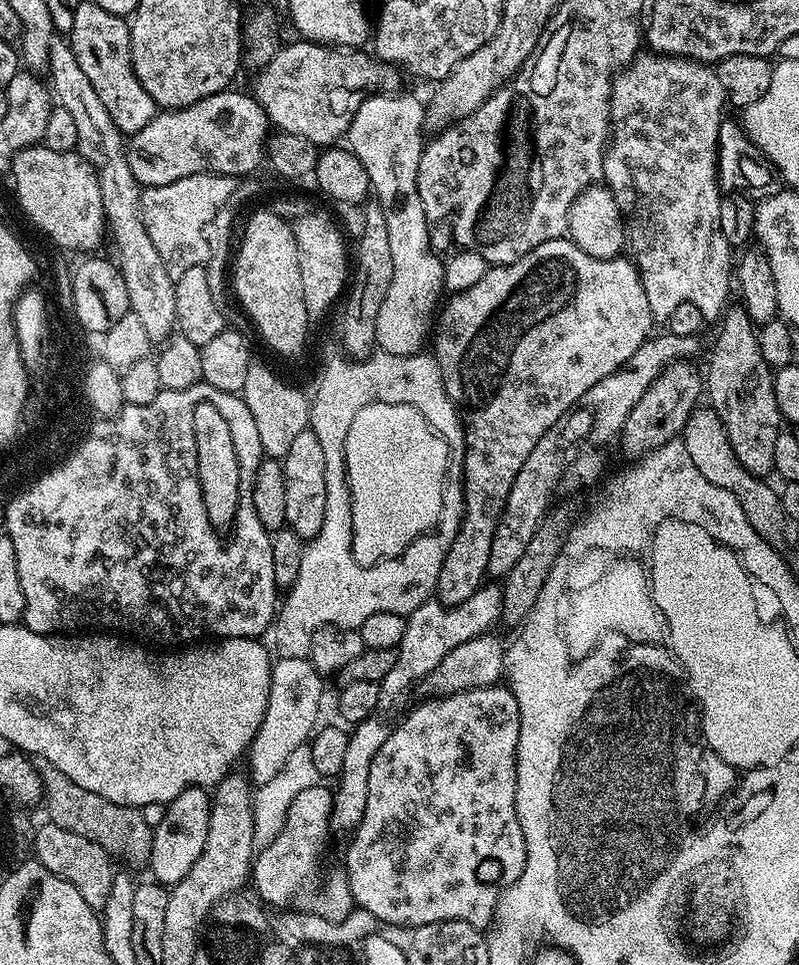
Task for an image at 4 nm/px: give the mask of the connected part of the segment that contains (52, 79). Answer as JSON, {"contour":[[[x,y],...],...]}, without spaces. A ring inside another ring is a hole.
{"contour":[[[60,34],[53,35],[50,42],[46,83],[55,107],[67,110],[72,115],[78,133],[76,151],[83,160],[90,162],[99,178],[105,223],[111,239],[112,236],[114,238],[118,254],[116,264],[130,296],[129,311],[137,315],[152,343],[165,343],[176,330],[175,281],[167,274],[162,256],[158,254],[143,223],[140,214],[142,188],[130,170],[124,134],[114,125],[90,79],[86,78],[86,70],[77,49],[75,52]]]}

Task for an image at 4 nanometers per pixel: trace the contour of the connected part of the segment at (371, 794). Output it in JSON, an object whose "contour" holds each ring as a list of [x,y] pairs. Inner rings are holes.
{"contour":[[[500,682],[485,688],[471,688],[449,696],[432,696],[424,699],[428,700],[422,701],[417,708],[410,709],[405,714],[404,721],[389,731],[386,742],[382,742],[382,750],[374,754],[374,762],[370,764],[366,810],[362,814],[362,822],[358,822],[358,826],[351,833],[352,841],[344,852],[342,871],[348,878],[355,907],[374,914],[374,918],[381,925],[393,924],[396,928],[411,930],[418,926],[426,926],[430,922],[461,920],[470,922],[475,928],[483,929],[492,924],[496,903],[515,885],[516,879],[526,866],[526,842],[522,838],[522,826],[518,826],[516,813],[516,751],[520,729],[518,702],[511,690]]]}

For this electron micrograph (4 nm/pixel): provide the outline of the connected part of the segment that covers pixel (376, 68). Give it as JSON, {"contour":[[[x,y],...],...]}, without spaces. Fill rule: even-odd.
{"contour":[[[303,38],[293,39],[293,44],[277,47],[276,52],[263,68],[255,73],[257,103],[268,116],[269,125],[281,132],[289,132],[298,138],[306,138],[318,146],[332,146],[347,133],[350,122],[365,94],[392,94],[402,79],[401,73],[391,64],[364,50],[341,50],[335,46],[316,44]]]}

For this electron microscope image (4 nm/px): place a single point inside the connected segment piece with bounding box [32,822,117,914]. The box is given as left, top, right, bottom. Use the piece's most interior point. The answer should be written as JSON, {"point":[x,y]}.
{"point":[88,867]}

